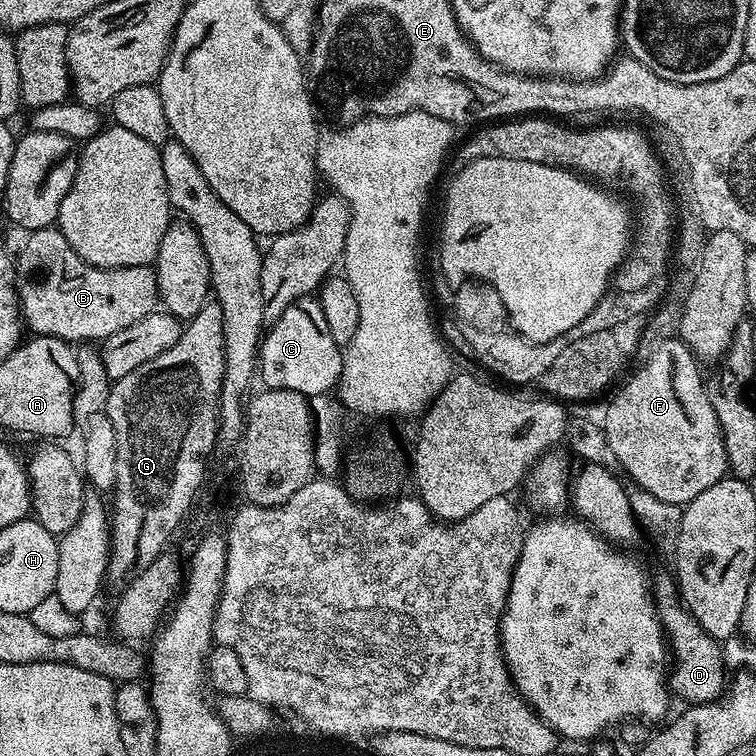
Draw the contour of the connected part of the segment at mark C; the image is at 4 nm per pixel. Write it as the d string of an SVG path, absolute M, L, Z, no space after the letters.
M319 299L295 300L263 333L258 351L258 380L264 388L285 388L307 396L331 393L340 383L344 354L330 338Z

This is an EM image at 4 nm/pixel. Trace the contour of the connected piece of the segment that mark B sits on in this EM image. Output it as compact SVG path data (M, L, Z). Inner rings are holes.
M59 227L39 228L23 237L20 253L15 253L16 296L20 299L20 315L25 329L38 336L56 336L69 342L103 342L118 330L126 330L138 318L146 318L157 307L156 273L149 265L126 266L125 268L95 268L84 263L66 242Z

